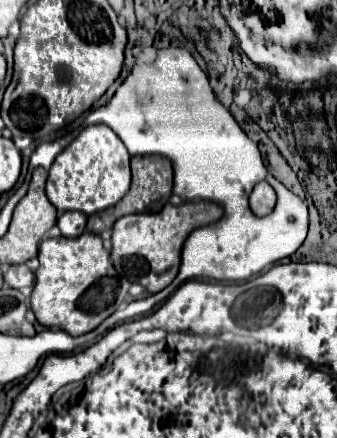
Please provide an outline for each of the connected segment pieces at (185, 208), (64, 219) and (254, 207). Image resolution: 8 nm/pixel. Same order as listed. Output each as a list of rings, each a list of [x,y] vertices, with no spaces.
[[[200,200],[200,202],[184,202],[178,208],[172,204],[166,204],[158,214],[122,216],[120,220],[116,220],[112,228],[104,230],[112,231],[112,248],[108,250],[110,260],[112,252],[112,262],[120,276],[126,276],[130,282],[142,284],[148,292],[160,292],[176,278],[180,270],[180,252],[188,234],[196,226],[206,226],[220,220],[222,212],[224,210],[220,204]]]
[[[62,212],[58,218],[58,228],[62,236],[66,238],[76,238],[86,230],[86,214],[82,212]]]
[[[260,182],[250,194],[250,210],[254,216],[266,216],[276,206],[276,192],[268,182]]]

